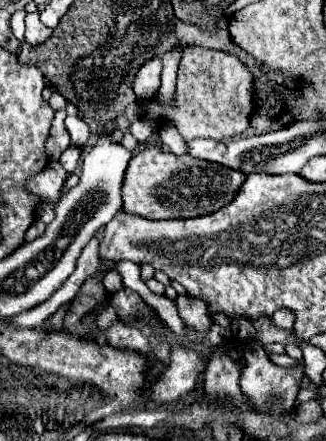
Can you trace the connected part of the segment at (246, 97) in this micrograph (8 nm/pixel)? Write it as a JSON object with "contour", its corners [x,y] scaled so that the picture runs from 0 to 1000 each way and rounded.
{"contour":[[[571,107],[546,156],[546,202],[540,202],[540,247],[497,247],[479,261],[472,229],[429,243],[429,261],[509,270],[540,283],[552,306],[583,320],[601,311],[638,311],[663,320],[730,311],[761,283],[761,261],[773,252],[773,179],[761,156],[712,125],[663,111]]]}

